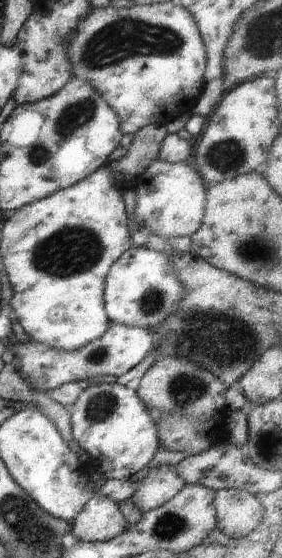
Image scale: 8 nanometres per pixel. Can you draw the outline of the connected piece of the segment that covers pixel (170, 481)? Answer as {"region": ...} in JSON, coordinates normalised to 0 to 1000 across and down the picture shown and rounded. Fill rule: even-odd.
{"region":[[[582,832],[521,844],[461,891],[486,912],[511,919],[571,909],[649,876],[660,862],[610,837]]]}

